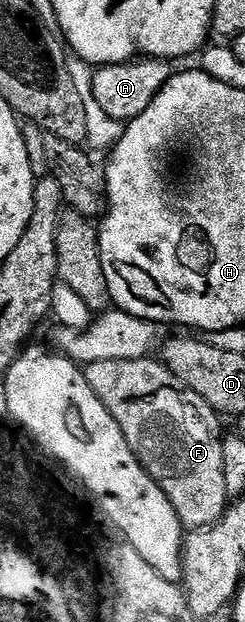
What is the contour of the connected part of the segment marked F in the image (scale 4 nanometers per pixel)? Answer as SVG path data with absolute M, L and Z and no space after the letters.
M155 358L93 362L86 365L85 375L93 394L101 398L105 410L109 410L117 426L121 426L125 442L129 442L143 469L167 496L184 529L209 528L218 524L229 507L225 490L225 462L221 462L225 432L219 429L220 413L211 408L205 398L193 394L193 390L177 382L175 375Z

